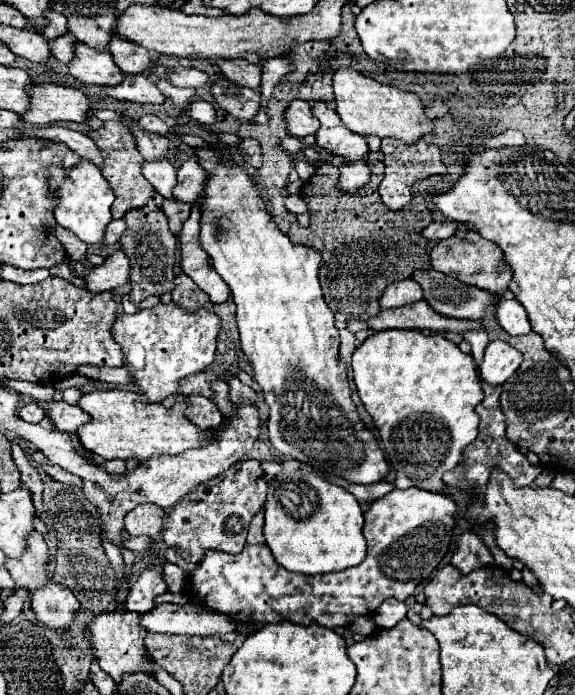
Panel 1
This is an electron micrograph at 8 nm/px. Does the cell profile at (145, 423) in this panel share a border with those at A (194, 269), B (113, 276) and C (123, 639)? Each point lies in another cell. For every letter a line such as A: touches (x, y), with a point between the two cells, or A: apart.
A: apart
B: apart
C: apart

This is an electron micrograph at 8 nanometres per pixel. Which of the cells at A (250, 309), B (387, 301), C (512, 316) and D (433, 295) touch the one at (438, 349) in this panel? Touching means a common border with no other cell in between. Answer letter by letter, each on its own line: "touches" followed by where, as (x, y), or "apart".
A: touches (387, 461)
B: apart
C: apart
D: apart

